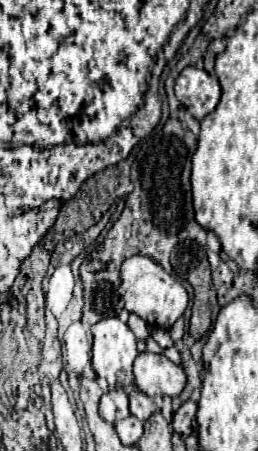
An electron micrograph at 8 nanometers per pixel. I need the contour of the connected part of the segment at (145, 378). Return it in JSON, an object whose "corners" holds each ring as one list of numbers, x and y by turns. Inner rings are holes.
{"corners":[[141,352,133,364,135,386,147,396,179,396,187,384,181,366,173,364,165,354]]}

